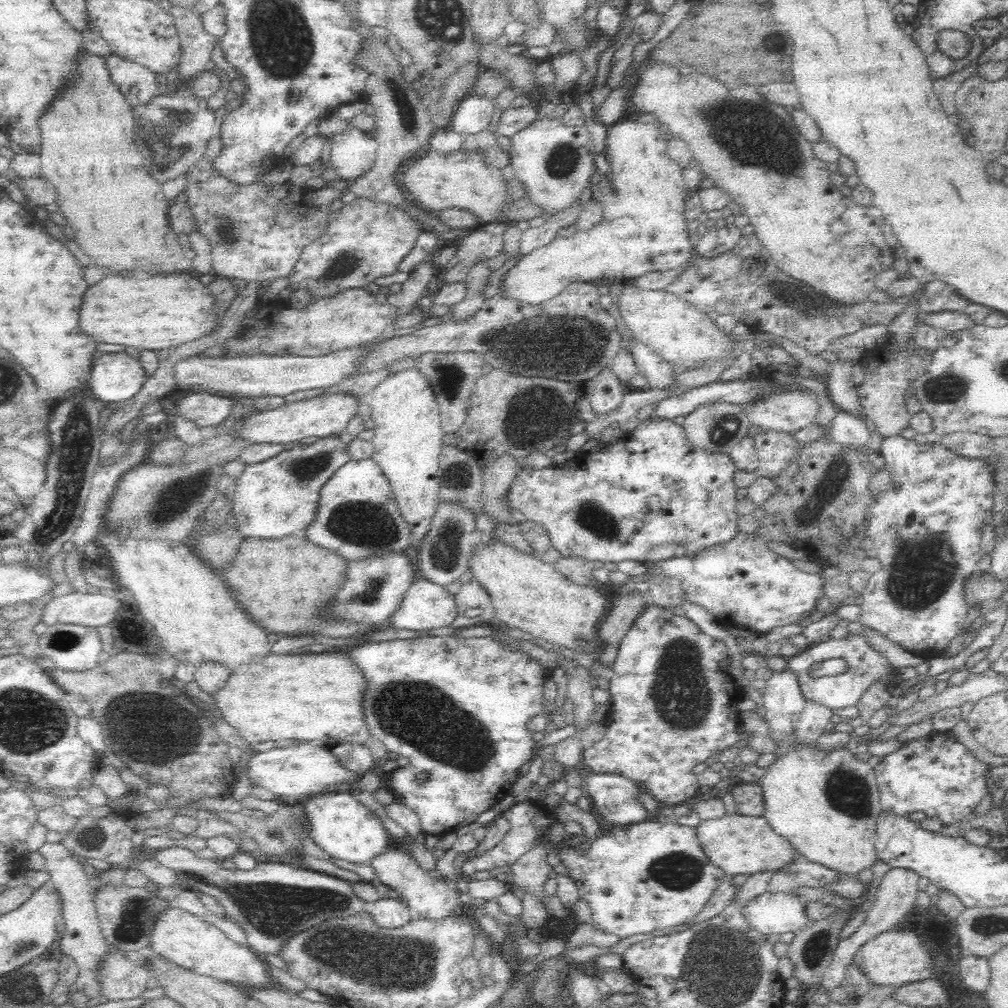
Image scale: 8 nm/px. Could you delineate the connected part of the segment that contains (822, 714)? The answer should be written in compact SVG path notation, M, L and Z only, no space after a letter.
M805 700L804 708L795 724L797 744L802 747L815 745L818 738L824 734L826 724L836 721L834 711L814 700Z

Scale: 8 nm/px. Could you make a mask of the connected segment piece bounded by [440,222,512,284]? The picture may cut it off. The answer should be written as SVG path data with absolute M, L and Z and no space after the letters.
M502 222L483 225L470 236L455 241L458 264L449 271L440 271L442 283L462 282L478 262L498 256L503 250L502 234L511 224Z

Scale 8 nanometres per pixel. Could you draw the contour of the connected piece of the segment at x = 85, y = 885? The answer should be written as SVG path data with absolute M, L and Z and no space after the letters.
M48 843L39 848L39 853L45 858L45 867L51 874L51 887L61 899L61 912L59 916L64 919L64 931L58 938L60 951L64 955L70 955L78 967L79 974L72 989L80 989L90 999L104 1000L101 990L98 989L99 963L112 948L104 941L101 934L100 923L92 901L92 883L90 876L84 873L84 865L79 859L61 843Z

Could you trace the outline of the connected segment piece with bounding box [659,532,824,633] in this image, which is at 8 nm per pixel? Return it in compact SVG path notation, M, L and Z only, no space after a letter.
M737 533L725 545L708 547L693 557L673 558L659 563L666 576L682 583L685 600L701 606L714 614L721 622L729 625L747 626L756 633L767 633L772 628L796 624L815 609L816 600L823 597L823 576L821 573L807 573L798 570L794 563L775 553L767 545L767 540L759 535Z

